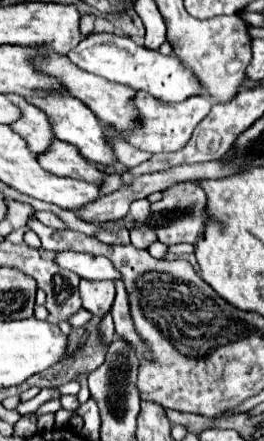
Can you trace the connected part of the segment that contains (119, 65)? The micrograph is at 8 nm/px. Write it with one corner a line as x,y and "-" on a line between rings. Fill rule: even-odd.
90,33
66,57
76,67
80,67
88,73
100,75
112,83
132,87
134,91
146,91
146,93
150,93
162,101
182,101
190,95
202,95
204,93
198,79
194,79
192,71
182,67
182,63
178,63
178,59
174,55
166,57
160,51
140,47
126,35

